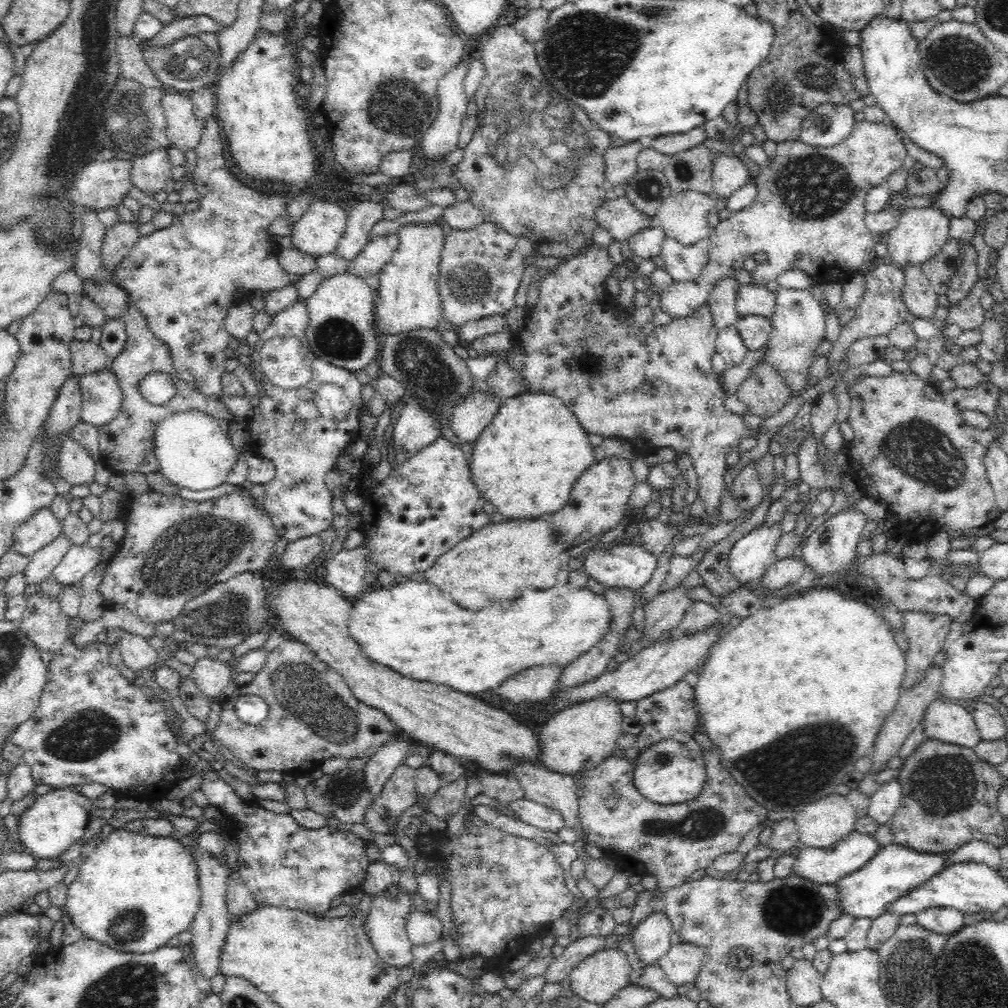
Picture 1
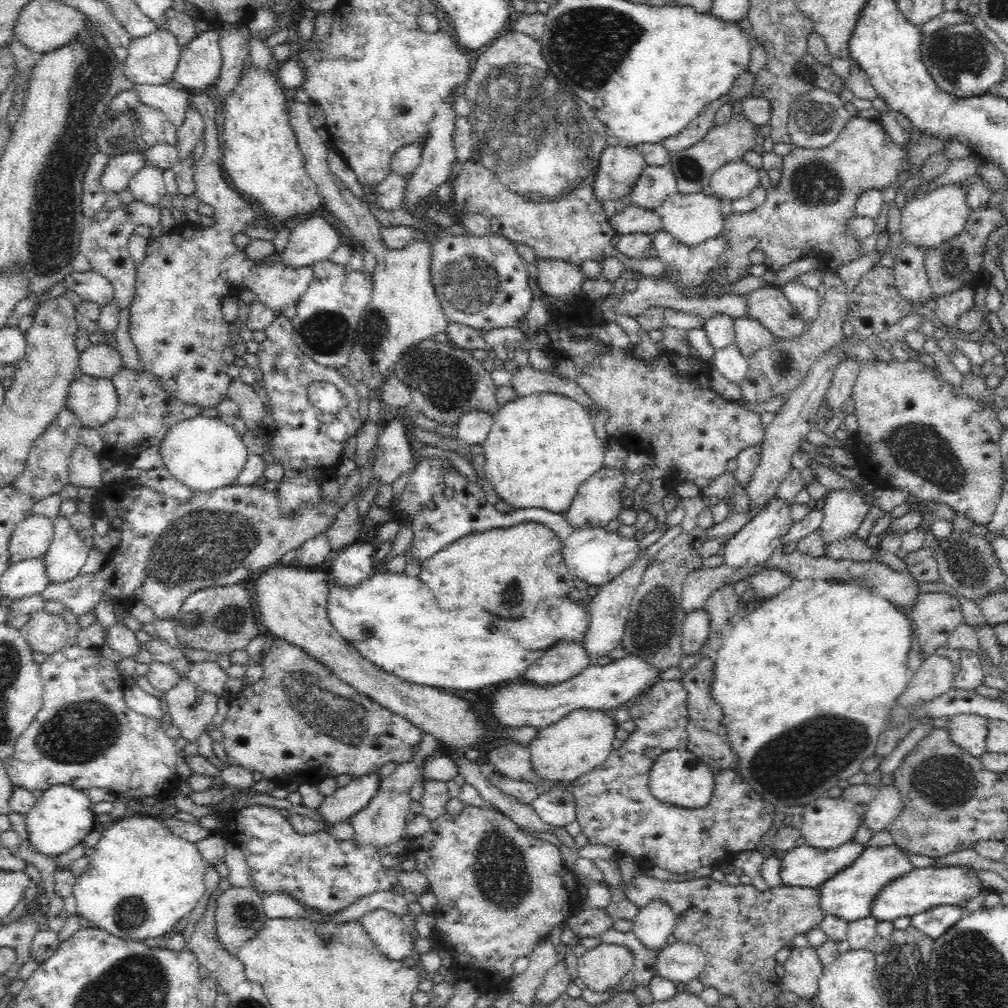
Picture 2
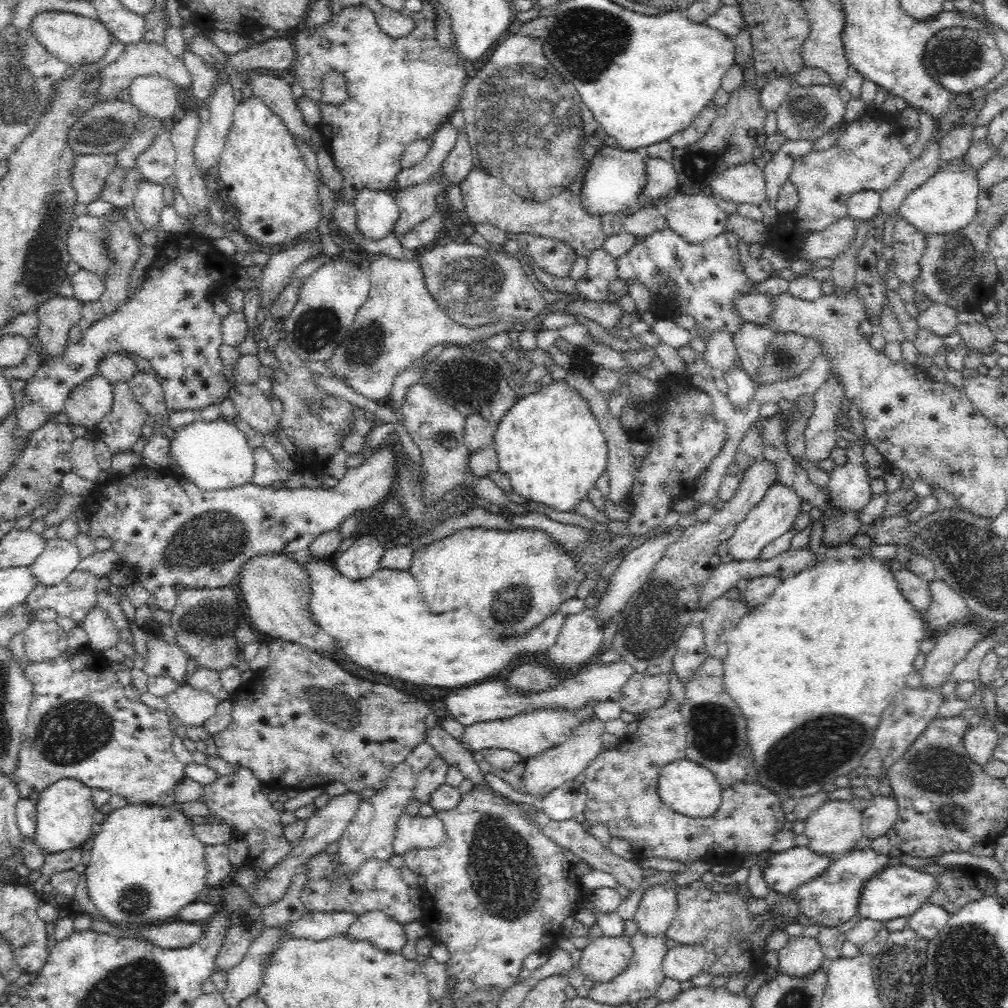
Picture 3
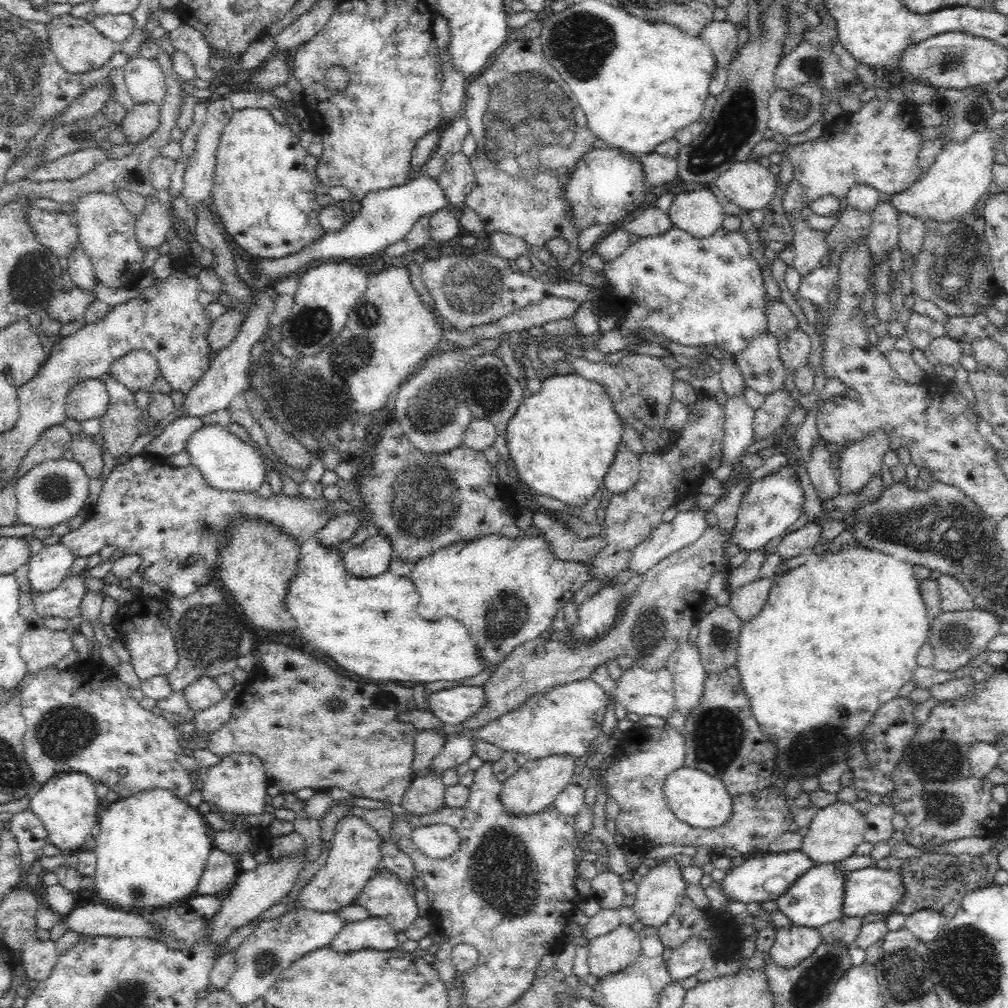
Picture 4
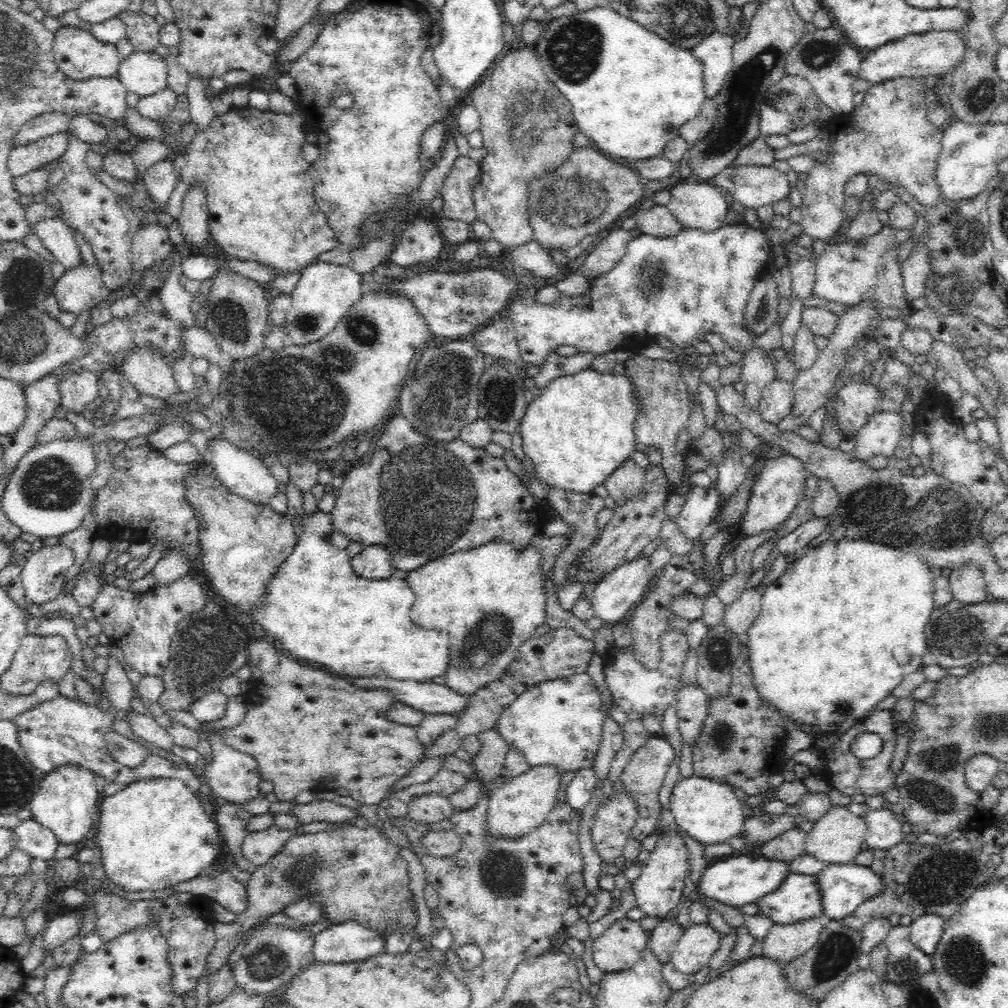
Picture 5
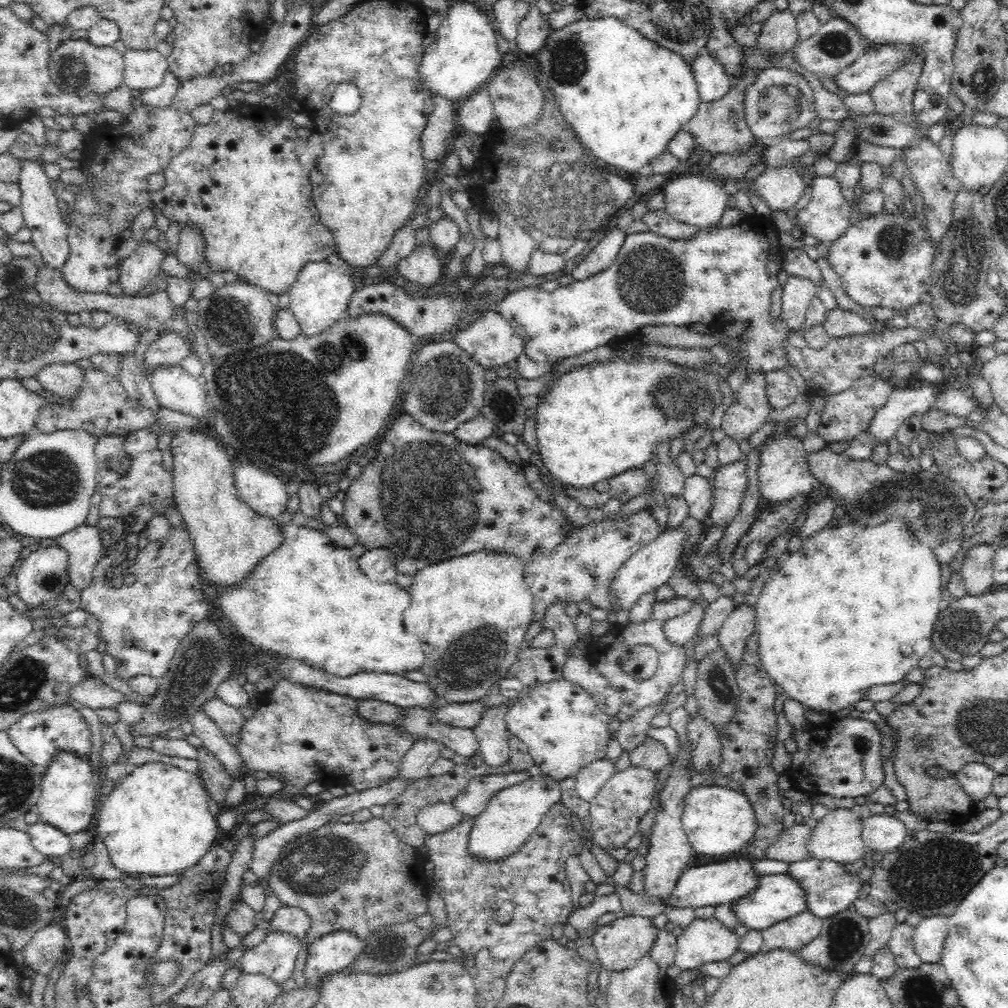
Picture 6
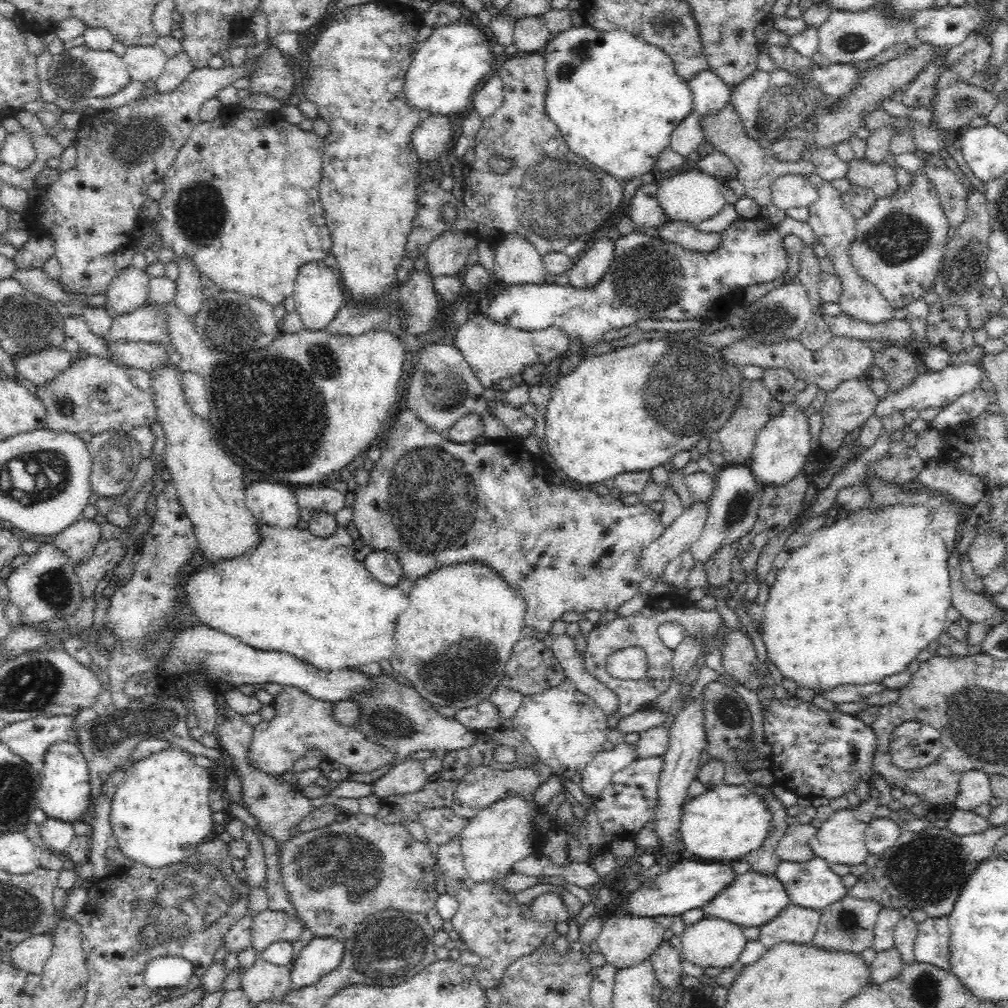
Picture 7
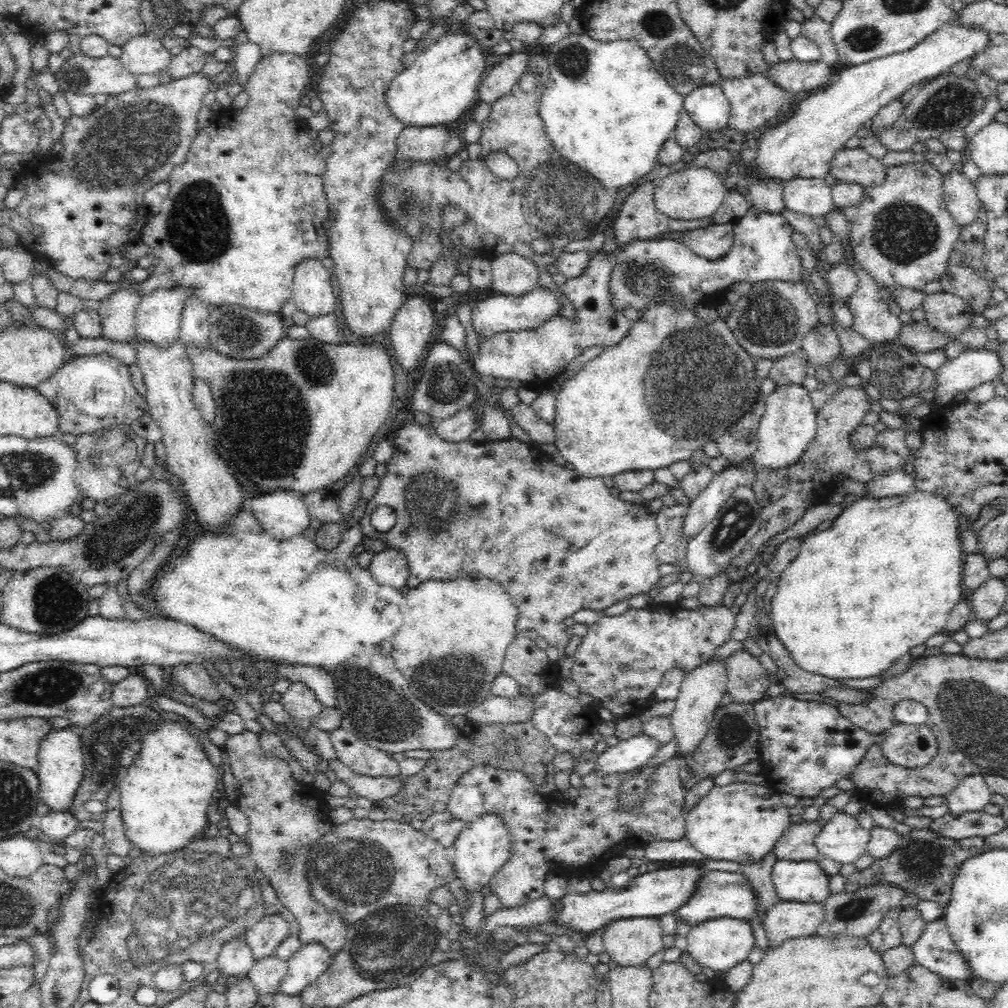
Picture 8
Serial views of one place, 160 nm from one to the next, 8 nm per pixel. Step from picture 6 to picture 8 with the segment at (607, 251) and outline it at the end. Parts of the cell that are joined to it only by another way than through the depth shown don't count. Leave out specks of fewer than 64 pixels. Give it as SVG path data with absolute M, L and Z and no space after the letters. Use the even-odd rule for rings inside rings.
M602 251L592 253L590 264L584 270L584 274L567 279L561 287L566 298L574 305L575 321L558 314L536 329L502 332L490 340L482 340L478 344L477 354L470 354L475 373L480 378L492 376L509 381L518 378L522 386L541 390L551 384L558 374L564 372L568 362L584 350L596 345L608 348L619 344L628 336L632 325L622 313L618 314L612 308L609 282L613 268L611 255Z

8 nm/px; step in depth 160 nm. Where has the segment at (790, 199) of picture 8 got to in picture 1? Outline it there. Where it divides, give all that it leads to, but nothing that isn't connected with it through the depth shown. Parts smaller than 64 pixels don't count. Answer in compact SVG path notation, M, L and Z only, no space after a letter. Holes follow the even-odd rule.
M716 153L712 161L713 192L720 198L729 198L748 182L748 169L736 156Z

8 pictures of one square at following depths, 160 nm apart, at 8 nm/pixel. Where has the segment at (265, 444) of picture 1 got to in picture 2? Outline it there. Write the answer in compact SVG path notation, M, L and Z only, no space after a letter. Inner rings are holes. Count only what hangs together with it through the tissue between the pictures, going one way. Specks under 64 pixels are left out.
M280 314L272 324L263 330L266 339L260 343L258 351L259 368L263 374L265 390L268 393L268 411L274 420L273 431L271 432L272 450L271 455L278 464L282 465L284 476L278 485L275 494L279 500L279 511L284 518L290 518L302 504L316 504L320 502L320 485L331 477L336 476L337 464L343 458L343 442L332 441L325 432L326 427L334 420L342 422L346 426L348 439L356 436L357 430L362 426L362 418L358 413L358 403L361 396L358 396L359 387L354 387L344 378L336 368L325 367L316 361L309 360L302 362L296 380L290 380L283 372L278 372L274 366L274 352L282 348L292 348L293 324L292 320ZM326 381L334 384L340 393L346 397L348 404L334 414L322 412L311 405L307 390L312 383Z

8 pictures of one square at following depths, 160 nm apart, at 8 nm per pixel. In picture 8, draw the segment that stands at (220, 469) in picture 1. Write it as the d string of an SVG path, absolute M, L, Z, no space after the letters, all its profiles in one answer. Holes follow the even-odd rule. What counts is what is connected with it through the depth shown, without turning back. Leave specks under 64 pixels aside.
M292 491L262 493L247 502L262 528L278 540L302 535L311 516L300 494Z

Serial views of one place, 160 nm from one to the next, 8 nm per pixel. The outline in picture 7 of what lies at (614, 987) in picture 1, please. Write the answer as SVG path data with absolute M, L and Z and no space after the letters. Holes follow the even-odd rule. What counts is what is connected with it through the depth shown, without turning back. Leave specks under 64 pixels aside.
M613 916L603 922L602 930L600 930L595 942L598 944L600 953L604 955L606 963L619 969L628 968L649 959L660 948L664 931L664 926L655 922L653 917Z

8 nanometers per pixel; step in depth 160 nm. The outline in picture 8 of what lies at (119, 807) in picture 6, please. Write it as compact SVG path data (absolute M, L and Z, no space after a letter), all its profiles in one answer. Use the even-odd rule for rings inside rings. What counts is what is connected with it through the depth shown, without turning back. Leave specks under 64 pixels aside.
M172 720L159 721L139 738L141 750L128 770L122 771L122 782L119 785L120 810L126 838L132 843L135 852L143 851L150 856L178 852L190 840L199 838L210 825L207 811L220 794L222 773L210 763L198 738L184 728L184 724Z

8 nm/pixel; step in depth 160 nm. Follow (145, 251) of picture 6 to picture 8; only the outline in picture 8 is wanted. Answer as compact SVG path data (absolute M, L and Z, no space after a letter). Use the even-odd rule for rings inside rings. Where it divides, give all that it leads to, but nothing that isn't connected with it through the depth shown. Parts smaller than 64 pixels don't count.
M124 287L105 296L99 305L98 314L102 326L102 338L113 342L135 340L135 316L142 296L132 287Z

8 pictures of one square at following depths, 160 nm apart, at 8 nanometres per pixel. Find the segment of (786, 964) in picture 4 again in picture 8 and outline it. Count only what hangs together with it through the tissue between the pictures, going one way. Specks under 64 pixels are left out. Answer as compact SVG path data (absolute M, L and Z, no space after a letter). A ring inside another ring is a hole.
M780 901L765 912L762 921L768 946L772 949L780 946L785 940L816 935L823 920L822 903Z

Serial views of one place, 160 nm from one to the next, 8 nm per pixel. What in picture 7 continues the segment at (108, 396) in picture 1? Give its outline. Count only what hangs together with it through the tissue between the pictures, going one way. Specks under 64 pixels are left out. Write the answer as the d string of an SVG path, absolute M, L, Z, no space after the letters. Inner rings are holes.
M50 347L36 352L28 352L26 356L14 356L13 361L19 374L32 384L46 386L68 368L73 355L66 349Z

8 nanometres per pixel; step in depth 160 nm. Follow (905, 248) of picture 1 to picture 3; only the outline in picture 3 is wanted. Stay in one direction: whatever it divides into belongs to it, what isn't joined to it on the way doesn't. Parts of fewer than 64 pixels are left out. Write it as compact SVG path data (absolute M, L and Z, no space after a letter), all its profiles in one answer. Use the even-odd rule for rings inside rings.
M965 156L942 164L931 177L904 198L899 216L911 223L920 233L944 235L969 226L976 217L980 187L977 181L978 168L971 168Z

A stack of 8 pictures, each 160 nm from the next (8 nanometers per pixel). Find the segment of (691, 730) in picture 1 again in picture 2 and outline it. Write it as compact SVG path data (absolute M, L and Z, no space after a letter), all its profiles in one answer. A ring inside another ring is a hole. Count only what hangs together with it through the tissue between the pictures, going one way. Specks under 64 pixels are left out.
M679 680L657 681L649 688L648 692L646 692L646 694L644 694L644 696L642 696L642 698L629 709L631 720L636 723L636 730L629 734L629 738L624 741L623 745L618 748L618 750L613 750L606 761L602 762L600 766L591 771L579 776L571 786L573 799L576 802L575 820L578 821L581 832L586 838L588 838L588 842L590 844L603 844L604 846L609 846L618 855L626 854L628 856L633 856L637 861L638 868L644 872L650 871L654 866L659 866L660 868L664 868L664 870L668 870L668 872L672 872L672 874L685 874L692 872L692 870L698 870L698 868L702 868L702 866L720 865L721 863L730 861L737 853L740 853L743 850L754 850L764 834L772 828L776 808L766 800L762 800L759 793L754 792L754 790L750 788L750 785L747 784L736 771L726 769L716 774L714 776L714 794L711 796L711 799L709 800L710 802L708 802L704 808L698 808L696 810L668 807L666 804L659 802L659 800L650 792L648 779L652 764L654 764L664 752L668 752L668 750L673 750L674 748L687 749L689 713L687 710L687 692L681 682Z

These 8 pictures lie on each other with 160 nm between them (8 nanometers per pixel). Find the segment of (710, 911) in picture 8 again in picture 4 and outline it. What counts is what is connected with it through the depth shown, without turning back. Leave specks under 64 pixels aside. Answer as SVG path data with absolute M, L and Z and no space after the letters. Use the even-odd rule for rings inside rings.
M824 863L815 865L808 872L799 876L798 880L780 896L775 903L778 914L786 916L791 924L801 927L818 928L843 917L842 904L844 898L844 876L846 872L840 869L840 863Z

